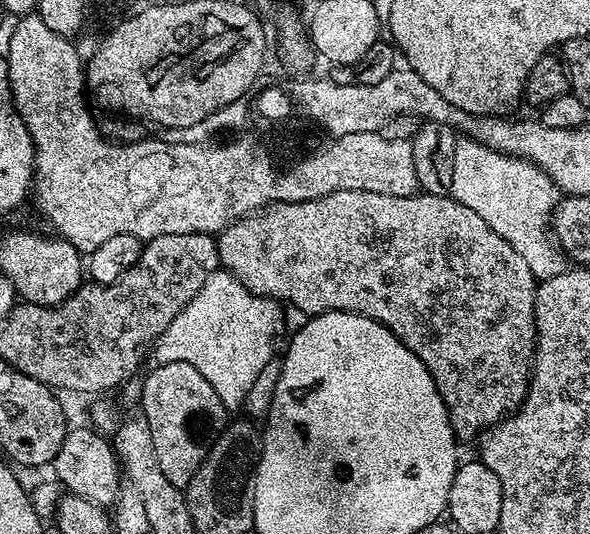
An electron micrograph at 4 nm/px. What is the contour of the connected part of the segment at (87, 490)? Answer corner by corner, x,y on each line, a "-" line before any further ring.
71,427
67,431
52,465
52,471
55,472
53,475
67,493
87,499
94,504
110,506
117,501
118,493
124,484
120,460
115,453
113,443
107,437
105,440
102,437
105,435
101,431
90,428

